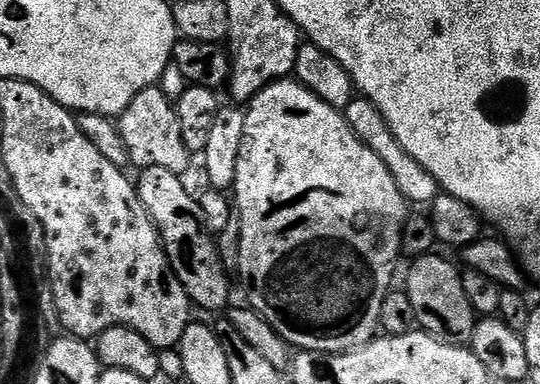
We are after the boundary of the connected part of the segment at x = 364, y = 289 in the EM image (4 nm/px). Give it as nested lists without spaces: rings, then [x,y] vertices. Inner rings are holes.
[[[297,79],[275,80],[264,90],[260,90],[245,109],[244,138],[240,142],[240,154],[236,162],[236,178],[232,189],[232,204],[238,208],[241,217],[240,258],[241,275],[246,275],[250,283],[249,307],[261,314],[264,322],[280,334],[291,349],[304,352],[350,352],[353,348],[363,348],[373,340],[380,328],[382,307],[392,291],[390,283],[394,280],[394,263],[402,252],[402,233],[408,217],[408,201],[400,194],[396,178],[388,174],[388,166],[356,138],[352,126],[339,109],[328,106],[312,90],[308,90]]]

